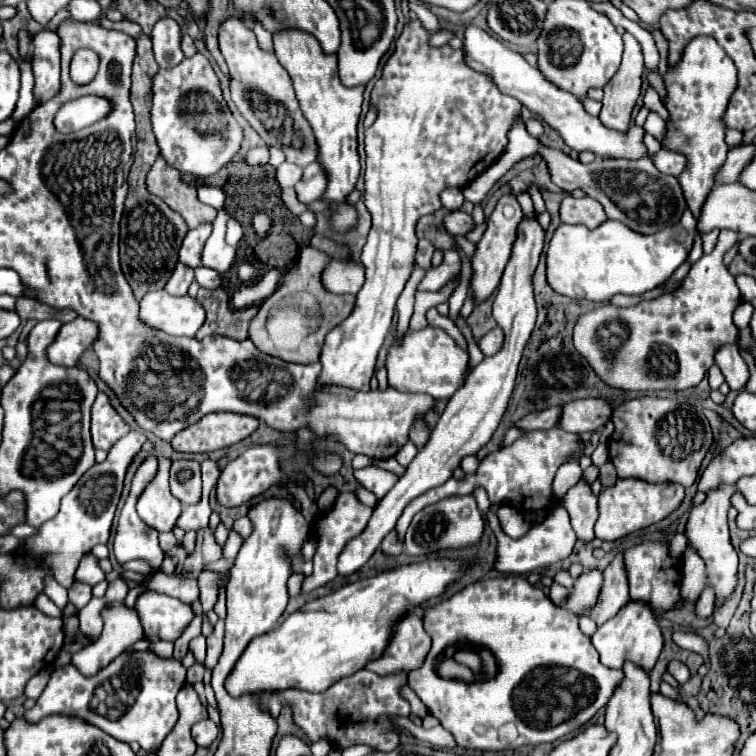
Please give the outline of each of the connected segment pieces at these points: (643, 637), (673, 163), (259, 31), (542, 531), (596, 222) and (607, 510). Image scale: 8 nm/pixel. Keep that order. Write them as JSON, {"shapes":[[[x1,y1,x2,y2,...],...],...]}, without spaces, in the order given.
{"shapes":[[[630,602,628,606,624,606,624,610,620,610,618,616,614,616,606,624,602,624,592,634,592,644,600,654,600,662,608,668,620,670,624,666,624,662,632,662,632,664,640,666,642,670,650,672,662,650,662,634,660,634,656,618,652,614,652,608,644,602]],[[662,148,658,154,652,156,652,162,654,166,662,172,662,174,670,174,670,176,680,176,682,170,686,168,686,158,684,154,680,152,672,152,672,150,666,150]],[[256,22,254,24,254,34,258,36,258,42,260,42,260,46,266,50,272,50,272,34,270,32,266,32,262,26,260,26,260,22]],[[562,506,552,508,548,518,542,524,538,524,536,528,532,528,526,536,522,536,518,540,512,540,510,536,506,536,500,530,500,526,496,522,496,516,490,516,488,522,494,528,494,534,498,538,498,560,494,564,494,568,498,572,530,574,530,572,534,572,538,568,544,568,544,566,550,566,554,562,560,562,560,560,564,560,564,558,568,558,572,554,572,548,574,548,574,530,570,526,568,512]],[[570,194,562,200,560,218,564,224,584,224,588,228,596,228,608,220,604,208,594,198,572,198]],[[638,478,618,480,614,488,600,492,598,510,600,518,596,522,596,536,602,542,614,542,626,534,648,528,664,518,668,518,684,500,684,486,680,484,648,484]]]}

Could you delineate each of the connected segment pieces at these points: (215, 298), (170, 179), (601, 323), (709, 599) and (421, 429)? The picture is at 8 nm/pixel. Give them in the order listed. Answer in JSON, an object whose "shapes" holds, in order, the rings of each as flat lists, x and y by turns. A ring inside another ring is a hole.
{"shapes":[[[206,290,206,302,202,306,206,308,206,322,196,334,198,340,212,334,246,340,248,324,258,314,258,306,234,310,230,306,230,296,226,290]],[[162,156,156,158,146,182,152,194,160,196,172,210,176,210,186,220,188,228,196,228,204,222,214,222,214,208,202,204,196,196,196,186,186,184,180,172,168,166]],[[722,230,718,236,718,246,710,252,704,254,696,264,692,264,692,270,684,278,682,286,674,294,662,294,654,300,644,300,636,306,620,308,620,306,600,306,576,322,574,328,574,346,576,350,590,362,596,374,600,378,622,390,632,390,632,392,646,392,646,390,686,390,692,386,698,386,702,378,706,376,708,368,714,364,714,352,720,346,732,344,736,340,738,328,732,322,734,308,742,302,740,290,734,282,734,276,728,274,724,266,724,254,738,242,738,234,734,230],[614,330,618,336,616,342,610,342,608,334]],[[708,586,708,588,704,588,704,592,700,594,700,598,696,602,696,616,708,620,714,614,714,610,716,610,716,606,714,606,714,590]],[[424,420,416,422,416,426,412,428,410,440,420,448,420,446,424,446,424,442,428,442,428,438,430,438,430,430,426,428,426,422,424,422]]]}

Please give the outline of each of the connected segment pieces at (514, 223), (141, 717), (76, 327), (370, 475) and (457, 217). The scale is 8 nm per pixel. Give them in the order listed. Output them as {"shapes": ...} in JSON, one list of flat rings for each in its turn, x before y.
{"shapes":[[[514,194,500,196,494,212,488,218,488,228,486,228,482,240,478,242,476,254,472,258,474,278,472,278,472,288,470,290,476,296,476,300,486,300,496,290,496,286,500,284,504,266,506,266,506,262,510,260,510,254,512,254,512,246,514,246,514,240,516,240,516,228,522,222,522,218,524,218,524,214,522,214,522,208,520,208,516,196]],[[148,650,130,656,120,654,92,678,82,676,72,664,66,664,52,672,46,690,36,700,36,706,24,714,24,718,38,722,50,714,80,716,120,742,138,742,142,750,156,752,178,722,176,694,184,684,186,670,178,660,158,658]],[[76,318,62,326,54,344,48,348,48,358,60,366,76,366,80,356,96,342,96,322]],[[366,466,360,470,354,470,354,476,366,490,374,492,378,498,382,498,398,480,396,474,382,470,382,468,376,468,376,466]],[[456,210,456,212,450,212,446,218,444,218,444,228,456,236,466,236,468,232,474,230,474,220,470,214,462,212,462,210]]]}

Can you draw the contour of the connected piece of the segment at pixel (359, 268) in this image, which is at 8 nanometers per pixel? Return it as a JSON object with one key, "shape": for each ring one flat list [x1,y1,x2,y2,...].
{"shape":[[332,260,322,274,322,282,334,294,358,294,364,284,364,264,354,260]]}

